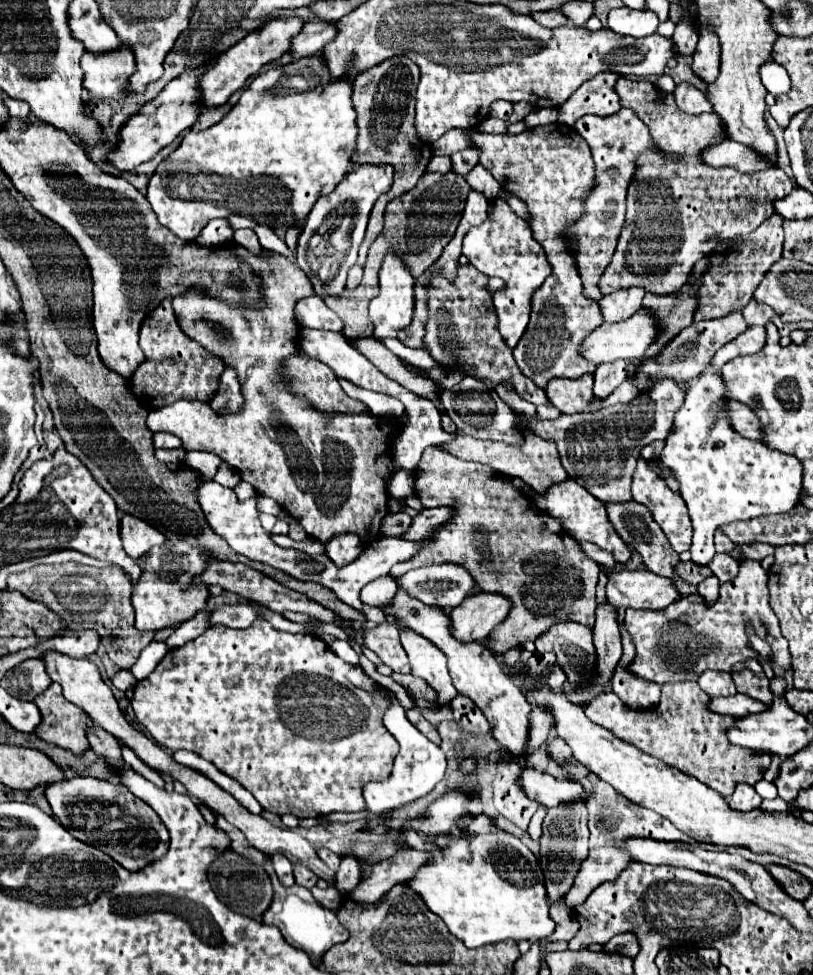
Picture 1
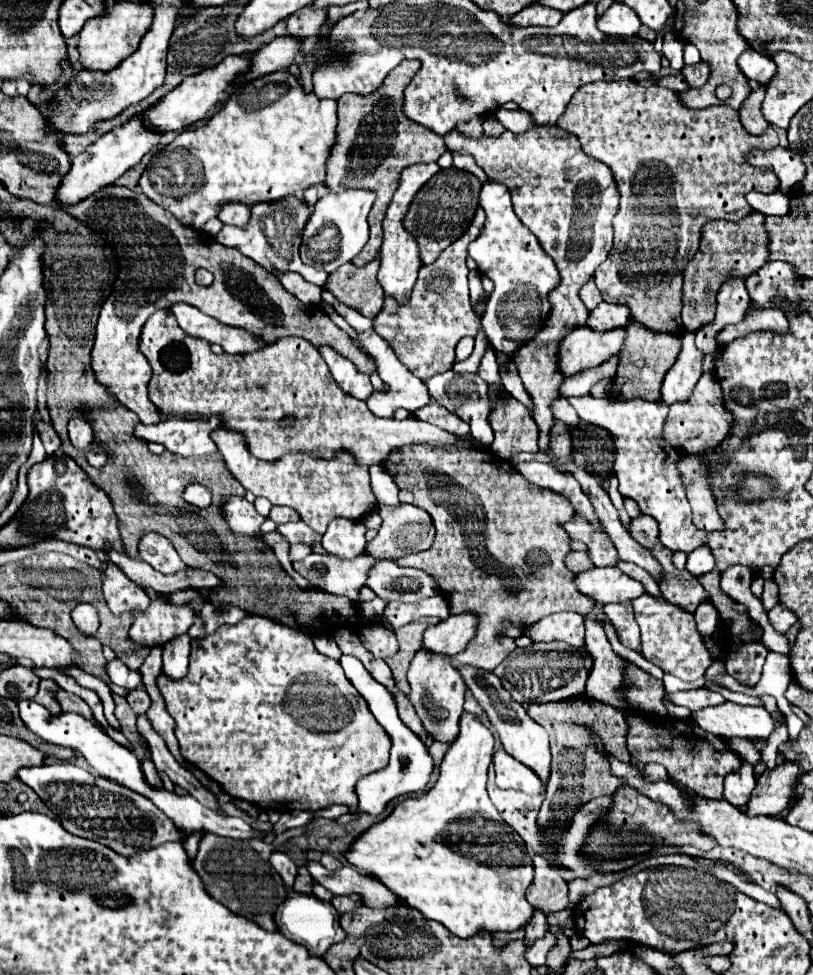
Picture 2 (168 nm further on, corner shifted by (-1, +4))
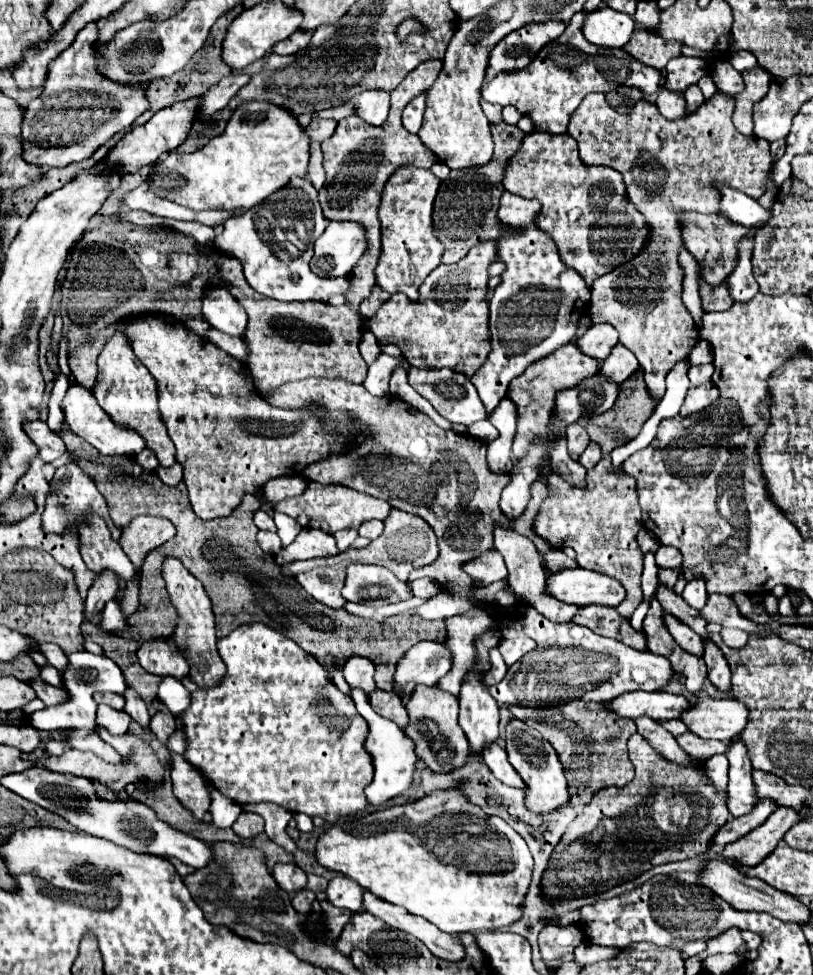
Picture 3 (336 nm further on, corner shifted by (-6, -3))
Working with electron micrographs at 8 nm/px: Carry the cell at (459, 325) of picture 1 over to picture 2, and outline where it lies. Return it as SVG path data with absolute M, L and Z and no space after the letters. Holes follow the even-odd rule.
M559 397L557 401L553 401L553 415L555 415L555 419L563 421L565 425L571 425L571 427L579 425L579 415L565 397Z

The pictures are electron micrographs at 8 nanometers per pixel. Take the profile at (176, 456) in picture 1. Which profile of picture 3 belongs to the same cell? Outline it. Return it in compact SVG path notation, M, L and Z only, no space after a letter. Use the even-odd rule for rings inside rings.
M145 448L135 456L135 460L144 468L154 470L159 466L156 455L151 451Z

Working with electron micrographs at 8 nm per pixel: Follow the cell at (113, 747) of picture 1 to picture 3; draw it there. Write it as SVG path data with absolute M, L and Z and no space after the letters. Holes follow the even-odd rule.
M32 678L32 680L28 680L28 684L34 688L36 696L38 696L46 706L60 704L62 700L66 700L66 692L64 692L62 688L50 686L50 684L46 684L42 678Z

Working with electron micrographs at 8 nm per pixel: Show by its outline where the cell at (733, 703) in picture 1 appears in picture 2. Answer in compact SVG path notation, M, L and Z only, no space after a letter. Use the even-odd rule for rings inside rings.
M699 687L699 689L691 689L691 691L679 691L679 693L671 693L669 699L675 703L675 705L683 705L683 707L689 707L691 711L697 711L697 709L705 709L705 707L717 707L717 705L723 705L725 699L719 695L719 693L713 693L705 687Z

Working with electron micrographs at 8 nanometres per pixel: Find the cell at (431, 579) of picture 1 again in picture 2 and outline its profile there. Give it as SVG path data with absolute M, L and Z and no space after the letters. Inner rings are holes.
M379 561L369 571L367 587L371 587L383 601L415 603L433 595L441 595L437 579L429 573L411 567L399 567L395 561Z

